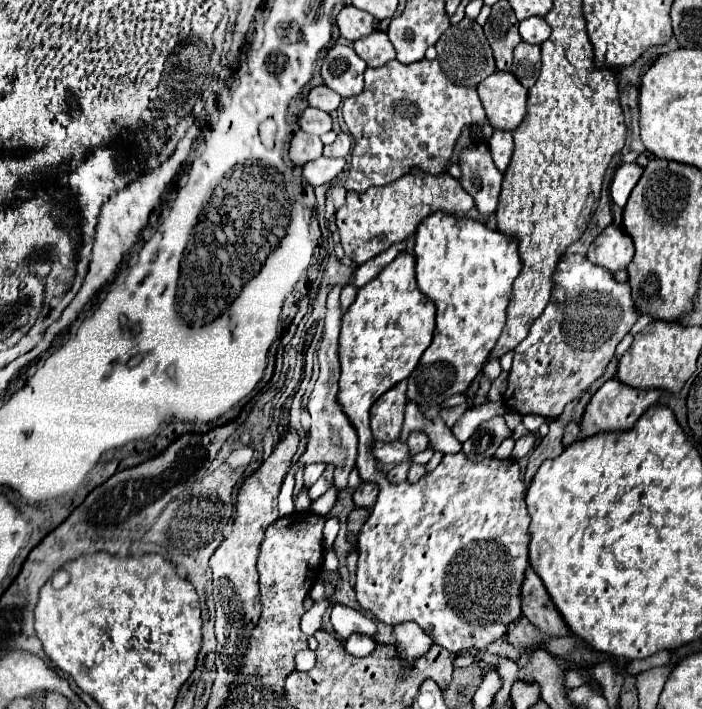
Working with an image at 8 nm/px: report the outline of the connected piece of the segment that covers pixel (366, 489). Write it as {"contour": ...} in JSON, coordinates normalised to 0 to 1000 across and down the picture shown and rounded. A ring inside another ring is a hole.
{"contour":[[[516,681],[510,690],[513,690],[513,695],[504,695],[501,698],[504,712],[507,715],[530,718],[533,715],[533,707],[536,707],[536,698],[538,698],[538,687],[533,681]]]}

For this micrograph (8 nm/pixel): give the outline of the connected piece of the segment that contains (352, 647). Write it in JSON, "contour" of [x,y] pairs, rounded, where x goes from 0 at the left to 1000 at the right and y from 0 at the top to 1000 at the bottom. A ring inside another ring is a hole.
{"contour":[[[504,896],[504,898],[499,898],[499,904],[490,907],[490,913],[493,913],[493,918],[496,918],[499,924],[521,927],[521,924],[527,924],[527,921],[533,918],[536,904],[527,901],[527,898],[521,898],[521,896]]]}

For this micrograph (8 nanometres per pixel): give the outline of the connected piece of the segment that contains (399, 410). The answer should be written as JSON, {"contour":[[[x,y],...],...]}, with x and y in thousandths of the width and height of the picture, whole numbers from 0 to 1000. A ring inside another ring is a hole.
{"contour":[[[570,537],[553,549],[533,571],[527,583],[527,602],[536,622],[564,622],[575,597],[578,574],[578,537]]]}

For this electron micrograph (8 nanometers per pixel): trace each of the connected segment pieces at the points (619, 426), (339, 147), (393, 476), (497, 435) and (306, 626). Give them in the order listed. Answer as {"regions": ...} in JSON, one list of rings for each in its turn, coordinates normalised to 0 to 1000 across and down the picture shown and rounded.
{"regions":[[[[869,535],[863,537],[846,557],[843,563],[838,566],[835,577],[832,577],[832,585],[826,591],[826,611],[823,611],[823,619],[835,619],[835,616],[843,616],[849,611],[860,611],[860,608],[895,608],[900,605],[900,599],[912,591],[912,585],[934,571],[940,560],[940,551],[915,551],[915,549],[903,549],[903,546],[892,546],[886,543],[880,535]]],[[[484,188],[473,205],[462,207],[462,219],[467,221],[493,221],[499,213],[499,193],[493,188]]],[[[561,656],[561,659],[550,667],[553,678],[558,678],[558,681],[573,681],[573,678],[578,678],[581,659],[584,659],[584,656]]],[[[704,588],[692,597],[687,597],[675,614],[658,628],[658,639],[670,650],[687,650],[692,645],[701,645],[704,636],[712,630],[718,619],[729,616],[729,605],[724,605],[721,594],[715,588]]],[[[456,845],[456,848],[450,848],[447,853],[444,853],[444,859],[439,859],[436,865],[433,865],[433,870],[430,870],[430,876],[427,876],[427,887],[430,887],[430,893],[436,896],[436,898],[444,898],[453,887],[456,887],[456,882],[459,882],[459,867],[462,867],[462,862],[470,856],[473,850],[467,848],[467,845]]]]}

